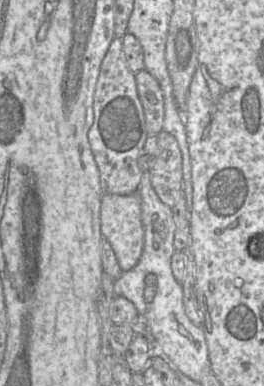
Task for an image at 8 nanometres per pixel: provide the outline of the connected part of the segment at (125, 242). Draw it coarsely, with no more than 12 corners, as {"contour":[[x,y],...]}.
{"contour":[[137,193],[101,197],[100,230],[123,272],[144,247]]}

